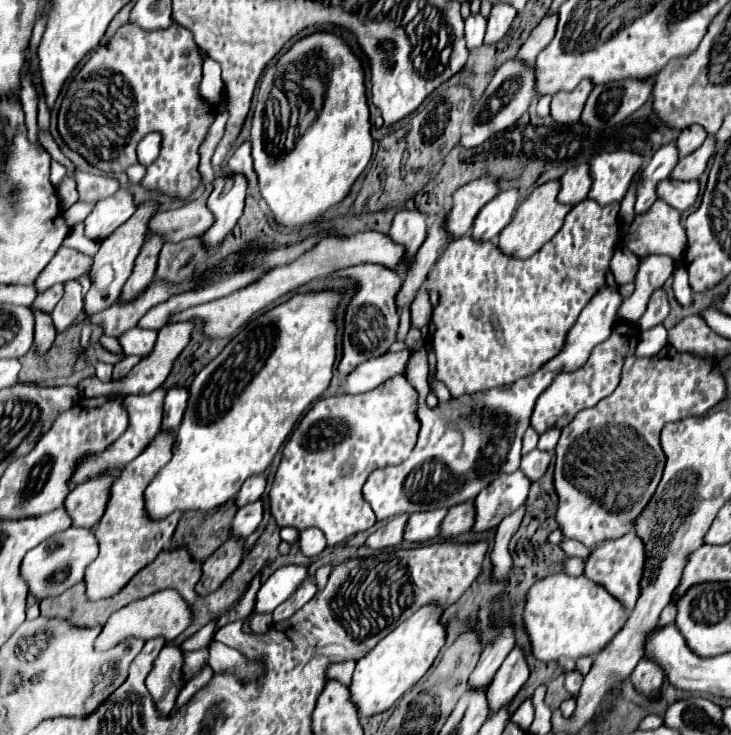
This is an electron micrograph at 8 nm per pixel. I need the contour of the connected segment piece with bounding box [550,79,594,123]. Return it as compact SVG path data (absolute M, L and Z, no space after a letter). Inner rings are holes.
M582 79L574 91L556 93L552 97L552 107L550 107L552 119L556 119L558 123L576 123L582 115L584 103L586 103L592 89L594 89L592 81Z

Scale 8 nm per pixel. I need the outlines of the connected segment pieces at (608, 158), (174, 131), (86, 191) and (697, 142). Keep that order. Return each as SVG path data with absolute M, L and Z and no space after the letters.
M610 151L600 153L590 161L592 189L588 193L600 205L622 201L634 175L642 171L644 159L638 153L628 151Z
M124 23L106 45L92 53L86 65L70 81L58 119L60 137L90 165L102 169L104 173L122 173L126 167L136 163L136 145L140 139L156 131L162 135L162 151L160 157L148 167L142 185L146 189L160 189L172 197L188 197L202 181L198 173L198 147L204 141L210 123L214 121L210 105L198 95L200 79L202 57L190 29L182 25L170 25L168 29L146 31L136 27L136 23Z
M84 171L74 173L74 181L78 185L80 201L100 201L118 191L118 181L114 177L104 177L104 175L92 175Z
M692 125L692 127L684 129L684 131L678 135L678 139L676 139L678 157L682 159L682 157L690 155L692 151L696 151L696 149L704 143L704 139L706 139L706 133L704 133L704 129L700 129L698 125Z

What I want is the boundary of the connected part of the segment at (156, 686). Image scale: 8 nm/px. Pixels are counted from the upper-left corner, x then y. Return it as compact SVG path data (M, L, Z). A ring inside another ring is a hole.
M166 643L156 659L152 673L148 677L150 695L158 707L158 711L166 717L184 687L184 653L178 645Z

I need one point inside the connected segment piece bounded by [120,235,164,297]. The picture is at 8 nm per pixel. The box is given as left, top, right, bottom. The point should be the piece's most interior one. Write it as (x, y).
(145, 265)

